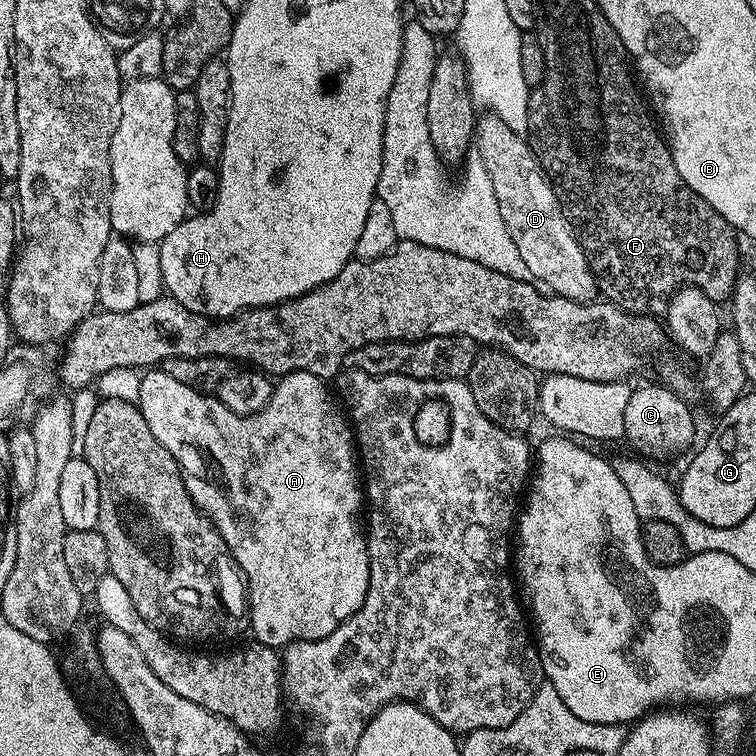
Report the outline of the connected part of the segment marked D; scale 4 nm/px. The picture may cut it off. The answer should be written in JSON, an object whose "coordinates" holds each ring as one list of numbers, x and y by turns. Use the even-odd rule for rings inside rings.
{"coordinates":[[484,114,478,120,474,148,475,151,480,151,477,152,478,159,486,166,486,174,490,174,490,186,494,186,494,198,498,198,502,222,506,222,506,230,510,238,514,238,514,246,518,246,519,260,526,262,528,276,543,285,549,293,562,298,581,302,595,301,598,296,598,281,588,264,588,254,582,250,578,242,576,229,562,214,560,203,552,189,552,182,540,167,540,160,532,151,531,143,513,125,502,122,502,118]]}

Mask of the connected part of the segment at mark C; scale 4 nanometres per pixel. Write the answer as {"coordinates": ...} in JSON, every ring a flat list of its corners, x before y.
{"coordinates":[[663,383,633,387,630,402,626,402,626,440,638,451,645,452,640,453,645,457,676,456,688,447,691,449,692,439,696,436,696,424,692,421,692,412,688,408,691,408,689,401,670,391]]}

